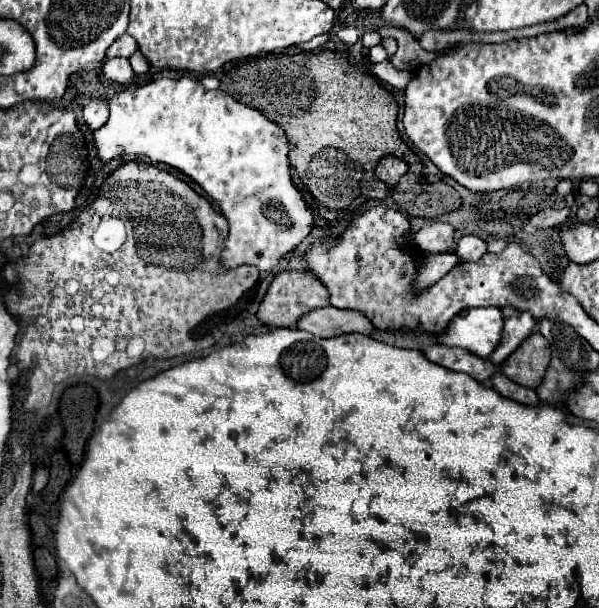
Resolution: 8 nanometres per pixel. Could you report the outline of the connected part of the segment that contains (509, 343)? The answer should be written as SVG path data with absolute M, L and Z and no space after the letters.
M519 310L517 314L505 318L501 342L491 354L491 362L501 364L501 360L505 360L505 356L509 356L509 352L513 352L513 348L517 348L517 344L521 344L521 340L525 340L531 334L535 324L535 318L527 310Z

